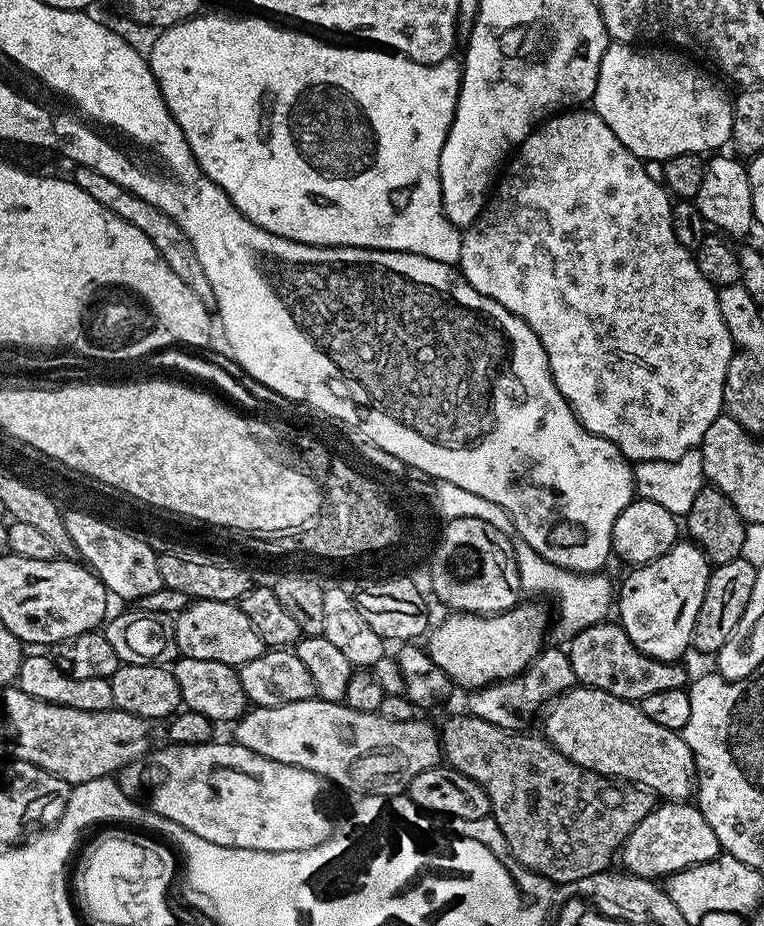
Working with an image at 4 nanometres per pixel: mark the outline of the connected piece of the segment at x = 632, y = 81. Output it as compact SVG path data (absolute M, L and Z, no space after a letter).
M609 43L606 54L602 54L596 93L590 101L591 107L602 118L602 122L606 122L610 130L614 130L618 142L622 142L626 150L630 150L642 161L665 161L678 154L712 154L723 149L720 147L727 145L732 138L733 97L728 97L727 90L710 73L700 69L695 64L695 59L676 50L655 52L652 48L655 47Z

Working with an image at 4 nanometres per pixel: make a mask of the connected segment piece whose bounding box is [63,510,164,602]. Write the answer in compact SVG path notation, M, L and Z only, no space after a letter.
M88 510L65 511L63 517L64 529L76 543L79 559L100 577L104 587L115 599L117 596L120 600L139 602L146 598L146 594L154 594L164 587L162 574L158 574L158 553L150 546L146 546L142 538L134 538L134 534L106 523Z

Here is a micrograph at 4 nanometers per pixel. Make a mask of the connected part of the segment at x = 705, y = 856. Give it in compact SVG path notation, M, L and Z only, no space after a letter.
M665 801L661 805L653 807L652 812L635 827L624 843L620 859L625 871L658 880L721 855L718 836L696 805L685 801Z

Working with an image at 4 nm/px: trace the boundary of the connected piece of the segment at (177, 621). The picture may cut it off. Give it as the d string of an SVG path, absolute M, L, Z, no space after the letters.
M192 600L174 617L176 651L186 658L202 658L205 662L226 662L239 666L254 662L266 651L266 645L254 630L250 618L242 614L239 603L230 600Z

